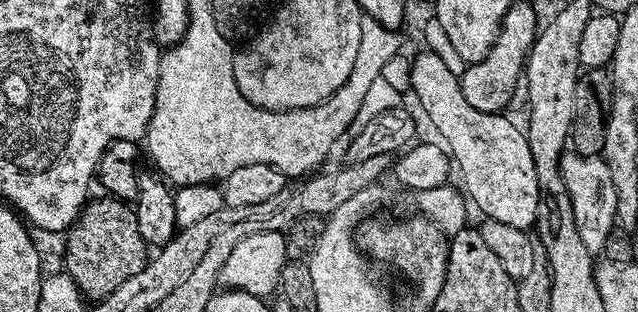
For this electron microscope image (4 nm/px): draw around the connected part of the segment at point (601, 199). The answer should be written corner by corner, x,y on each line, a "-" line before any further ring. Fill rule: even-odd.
567,151
562,154
558,171
562,174
562,185
570,200
570,215
580,243
588,247
591,255
605,254
608,239
616,229
616,191
612,188
612,177
608,175
605,161
601,156
581,157
576,152

